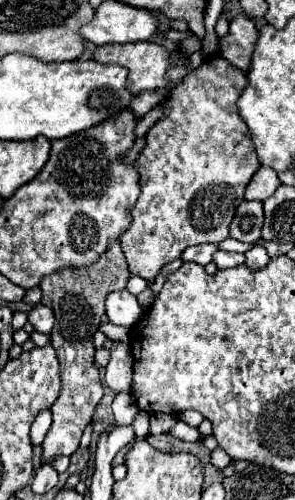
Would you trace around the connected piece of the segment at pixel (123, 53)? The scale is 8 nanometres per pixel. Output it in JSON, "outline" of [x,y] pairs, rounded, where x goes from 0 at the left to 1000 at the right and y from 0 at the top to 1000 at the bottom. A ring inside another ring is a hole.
{"outline":[[[505,82],[342,90],[315,106],[315,118],[336,126],[390,126],[437,138],[431,178],[451,190],[492,178],[546,178],[573,138],[573,98]]]}

